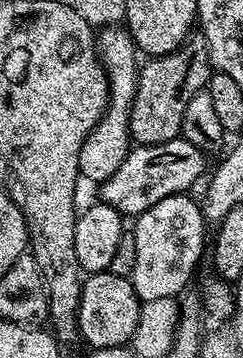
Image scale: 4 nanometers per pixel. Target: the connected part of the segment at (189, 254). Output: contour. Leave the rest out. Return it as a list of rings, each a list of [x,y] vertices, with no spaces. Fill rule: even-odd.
[[[190,193],[165,196],[165,200],[157,200],[157,204],[153,204],[153,208],[141,212],[134,219],[133,233],[137,244],[137,256],[133,260],[133,272],[130,280],[140,303],[149,300],[165,300],[166,298],[178,299],[184,293],[182,290],[190,284],[191,277],[194,276],[195,269],[199,266],[199,261],[205,258],[203,240],[206,236],[208,239],[209,234],[206,232],[209,228],[203,217],[202,205],[196,199],[194,202],[191,197]]]

